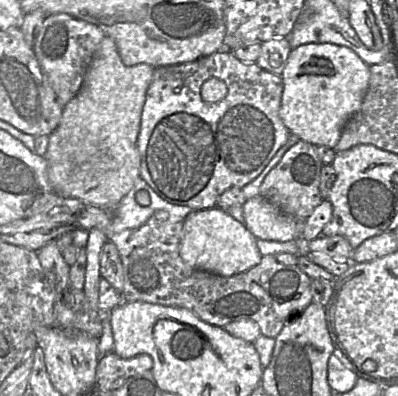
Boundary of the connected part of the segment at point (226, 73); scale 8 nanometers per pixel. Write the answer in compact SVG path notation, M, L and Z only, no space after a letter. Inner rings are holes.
M222 49L191 62L154 68L153 77L147 89L146 99L142 108L140 131L137 140L137 149L140 156L140 177L145 180L163 200L169 203L185 205L193 210L207 209L216 206L218 198L225 190L231 187L239 187L242 189L246 184L254 180L264 170L276 152L289 139L291 133L279 116L282 94L283 80L281 75L275 75L262 69L256 62L242 62L227 49ZM210 78L222 80L228 89L225 98L215 103L205 102L200 93L202 84Z

